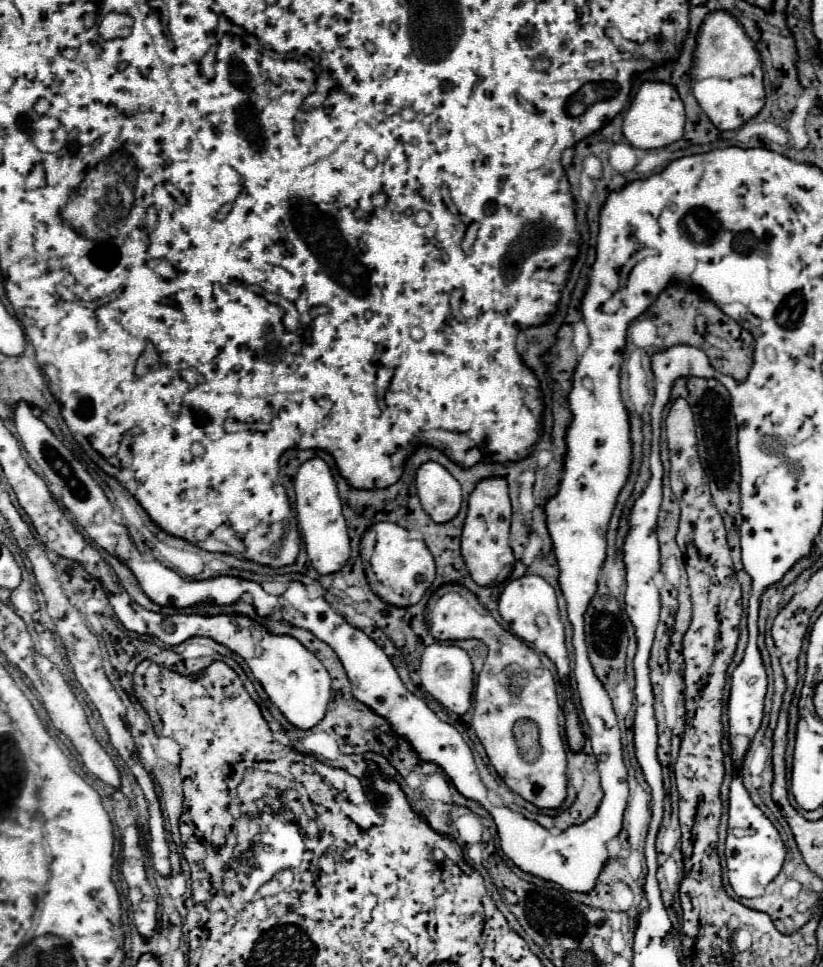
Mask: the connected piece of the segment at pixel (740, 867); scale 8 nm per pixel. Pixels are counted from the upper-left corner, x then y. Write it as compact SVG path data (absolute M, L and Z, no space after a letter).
M734 777L729 793L729 828L727 828L727 876L739 898L755 898L781 872L785 862L785 846L771 820L753 804L741 777Z

